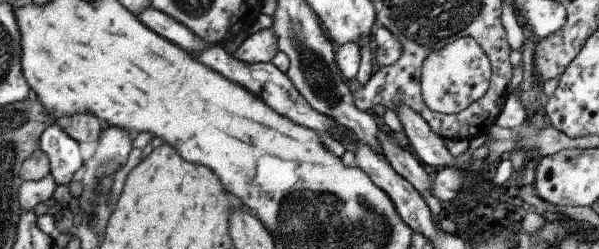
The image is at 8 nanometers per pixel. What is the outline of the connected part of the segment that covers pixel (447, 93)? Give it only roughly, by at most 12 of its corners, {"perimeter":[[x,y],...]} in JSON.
{"perimeter":[[462,37],[426,57],[421,97],[458,114],[486,94],[491,62]]}

